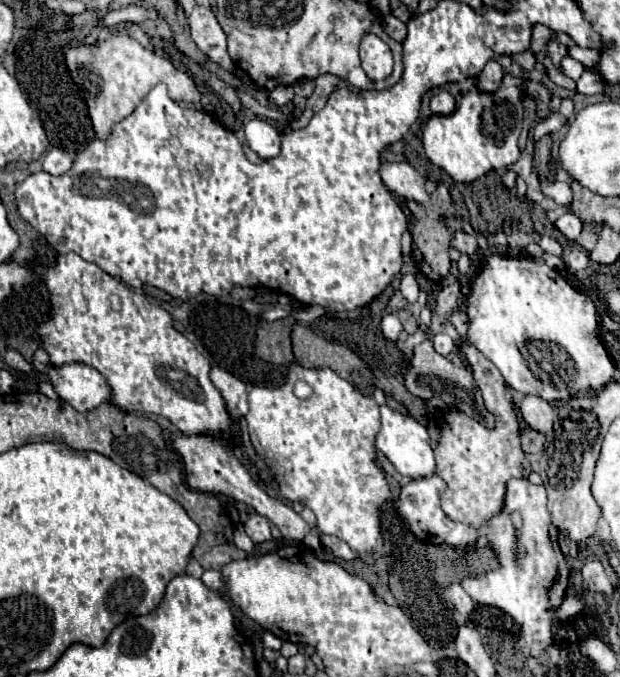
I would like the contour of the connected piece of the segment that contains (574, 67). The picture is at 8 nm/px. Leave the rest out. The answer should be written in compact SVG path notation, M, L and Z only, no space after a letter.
M563 56L563 60L561 60L561 72L565 74L565 76L569 76L571 80L577 80L583 72L585 72L585 68L583 68L583 64L581 62L577 62L577 60L573 60L571 56Z

